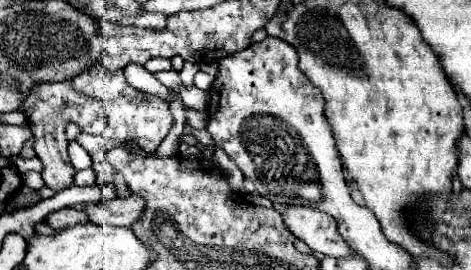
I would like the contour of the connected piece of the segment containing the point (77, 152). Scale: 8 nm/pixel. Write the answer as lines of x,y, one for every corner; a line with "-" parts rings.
76,141
70,143
70,147
68,147
68,155
70,155
70,161
72,161
74,169
80,171
80,169
88,169
88,167
92,167
92,161
90,161
88,153
86,153

